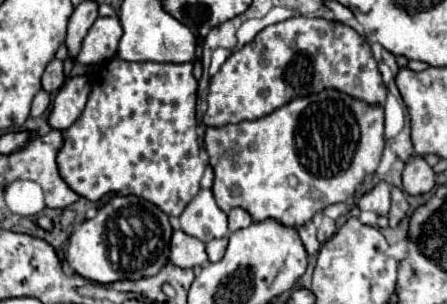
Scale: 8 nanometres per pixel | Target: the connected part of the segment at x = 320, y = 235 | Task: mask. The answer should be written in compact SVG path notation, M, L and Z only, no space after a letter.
M323 217L321 225L319 225L319 229L317 229L317 239L319 239L321 243L325 243L325 241L329 241L329 239L335 235L335 231L337 231L335 221L329 219L329 217Z

